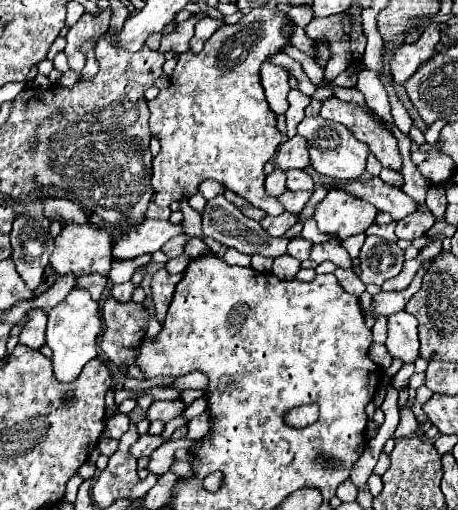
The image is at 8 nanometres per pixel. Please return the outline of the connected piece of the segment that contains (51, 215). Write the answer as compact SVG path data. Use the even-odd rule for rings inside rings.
M47 198L47 202L43 202L45 206L45 214L49 220L61 220L61 222L77 222L77 224L87 224L89 218L87 214L81 210L81 206L77 206L71 200L65 198Z

